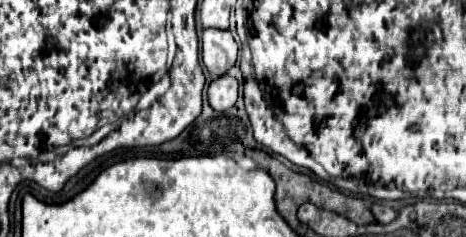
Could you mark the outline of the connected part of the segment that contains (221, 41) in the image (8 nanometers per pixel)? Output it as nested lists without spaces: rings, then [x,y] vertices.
[[[205,29],[201,35],[201,49],[203,49],[203,63],[211,77],[225,75],[237,59],[237,43],[231,31],[221,29]]]

